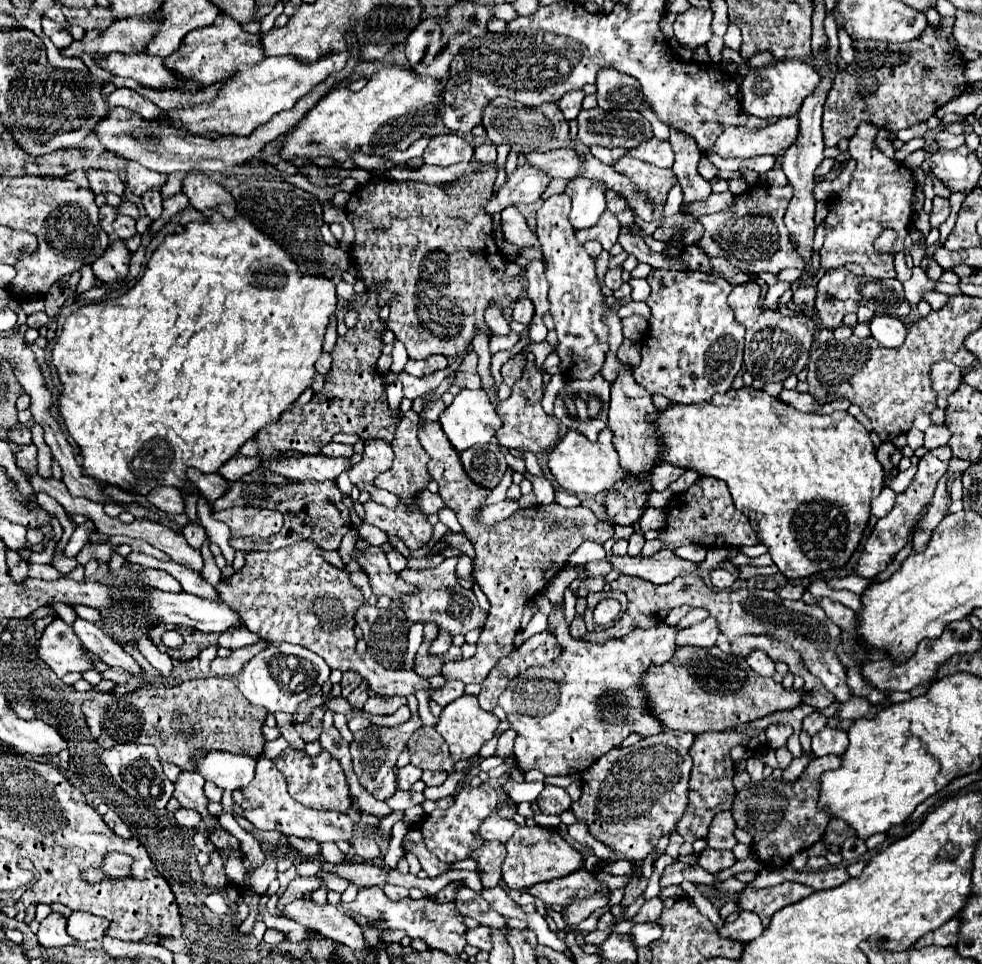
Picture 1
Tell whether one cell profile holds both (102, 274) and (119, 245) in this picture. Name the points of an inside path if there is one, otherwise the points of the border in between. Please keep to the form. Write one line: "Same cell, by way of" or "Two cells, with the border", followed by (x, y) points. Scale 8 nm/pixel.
Same cell, by way of (101, 271)

